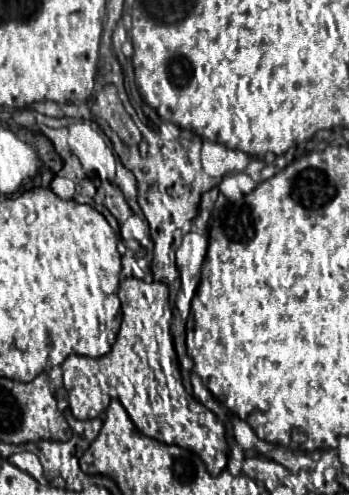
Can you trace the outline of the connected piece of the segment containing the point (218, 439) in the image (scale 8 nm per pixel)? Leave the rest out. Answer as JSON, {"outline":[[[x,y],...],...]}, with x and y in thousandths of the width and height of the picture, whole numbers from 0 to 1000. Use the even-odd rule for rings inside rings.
{"outline":[[[355,562],[338,582],[338,602],[350,610],[350,655],[332,675],[332,691],[309,715],[292,723],[252,723],[229,715],[206,715],[178,731],[178,780],[189,784],[198,824],[223,848],[258,848],[292,836],[315,802],[344,804],[367,840],[390,857],[390,865],[464,897],[504,897],[516,905],[539,905],[562,913],[590,937],[607,962],[625,962],[653,933],[653,897],[642,857],[579,820],[550,796],[539,796],[524,778],[507,717],[487,671],[496,630],[484,612],[484,584],[470,570],[413,570],[395,562]]]}

